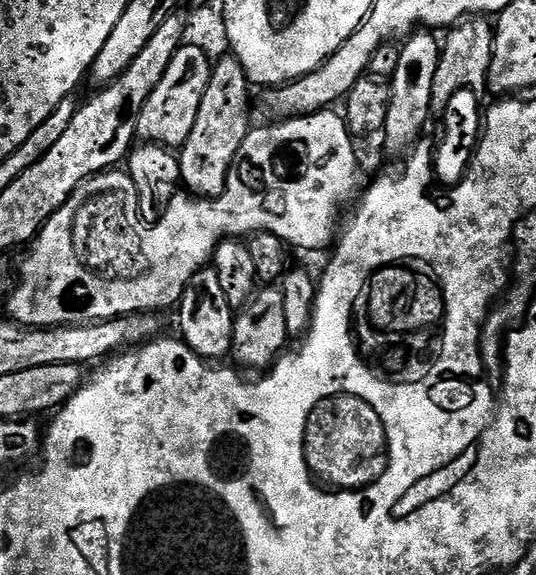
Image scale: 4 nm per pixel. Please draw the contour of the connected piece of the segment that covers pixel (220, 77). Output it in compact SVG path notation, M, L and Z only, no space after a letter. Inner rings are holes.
M231 53L225 55L225 59L215 60L210 85L206 85L202 105L198 105L198 118L194 121L194 129L190 129L190 137L186 137L184 146L178 151L180 183L188 186L185 188L191 194L211 200L219 197L226 189L226 177L230 173L230 165L238 149L242 149L242 141L246 141L250 130L248 78L235 55Z

